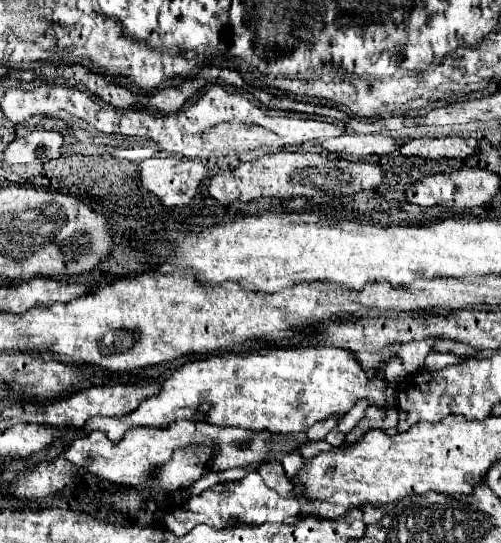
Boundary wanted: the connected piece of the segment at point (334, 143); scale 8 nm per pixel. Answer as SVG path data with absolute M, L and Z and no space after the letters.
M344 135L336 139L328 139L322 143L322 147L330 153L348 155L348 157L360 157L366 159L368 155L386 155L396 149L400 149L400 143L386 135Z

